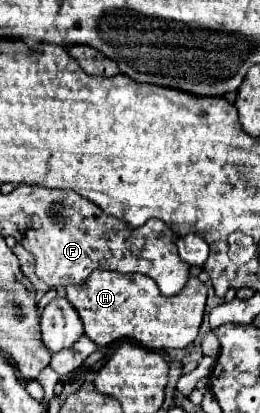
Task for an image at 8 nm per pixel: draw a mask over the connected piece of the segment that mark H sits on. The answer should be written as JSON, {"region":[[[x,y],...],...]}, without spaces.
{"region":[[[100,270],[92,272],[84,284],[68,286],[66,298],[78,310],[84,322],[84,334],[98,346],[106,346],[118,338],[130,338],[150,350],[184,348],[198,336],[206,304],[206,286],[198,278],[190,278],[180,294],[164,298],[156,282],[144,274]]]}

